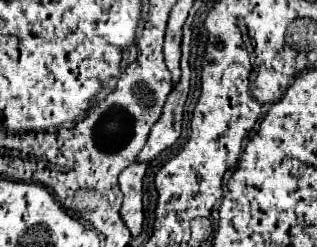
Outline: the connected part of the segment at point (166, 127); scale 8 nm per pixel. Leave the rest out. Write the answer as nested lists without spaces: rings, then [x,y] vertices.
[[[182,53],[180,57],[180,69],[182,69],[182,77],[180,81],[174,85],[172,93],[168,95],[168,101],[164,105],[164,113],[160,117],[160,121],[152,127],[150,137],[144,145],[144,149],[140,151],[140,155],[136,157],[136,161],[140,163],[148,163],[152,161],[158,153],[162,153],[166,147],[174,145],[176,139],[180,137],[182,131],[182,109],[184,109],[184,101],[188,95],[188,81],[190,81],[190,67],[188,67],[188,55],[190,53]]]

